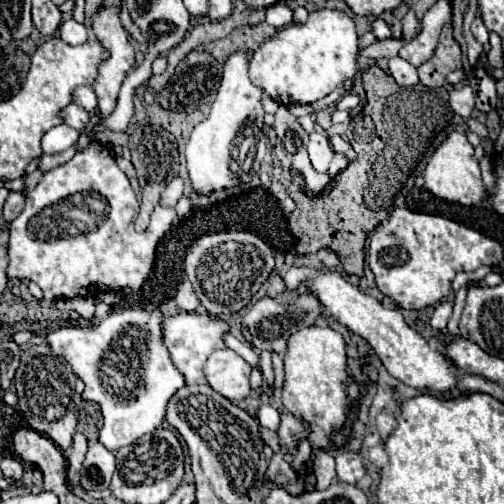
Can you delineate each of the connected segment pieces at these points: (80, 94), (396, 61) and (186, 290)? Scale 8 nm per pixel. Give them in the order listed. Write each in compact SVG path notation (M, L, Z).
M80 86L78 90L74 90L74 104L82 106L86 112L94 112L98 108L96 96L94 96L92 88L88 88L88 86Z
M398 56L388 60L388 70L390 70L390 76L398 82L398 86L408 88L408 86L418 84L418 74L416 74L416 68L414 68L410 62L406 62L406 60L398 58Z
M184 280L184 282L180 284L178 294L176 294L176 304L178 304L178 308L184 310L184 312L196 312L196 308L198 308L200 302L198 302L198 296L194 294L194 290L192 290L192 286L190 286L188 280Z

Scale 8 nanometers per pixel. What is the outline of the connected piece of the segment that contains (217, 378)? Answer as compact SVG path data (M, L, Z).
M230 348L210 354L204 366L206 382L212 390L218 390L224 398L238 404L250 394L250 364Z

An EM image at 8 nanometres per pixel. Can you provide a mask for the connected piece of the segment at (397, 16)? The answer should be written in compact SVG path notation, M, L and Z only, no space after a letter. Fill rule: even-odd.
M400 5L398 10L388 10L382 14L382 18L386 20L386 23L389 25L391 32L393 32L394 38L402 37L402 18L406 14L406 10L409 10L407 5Z

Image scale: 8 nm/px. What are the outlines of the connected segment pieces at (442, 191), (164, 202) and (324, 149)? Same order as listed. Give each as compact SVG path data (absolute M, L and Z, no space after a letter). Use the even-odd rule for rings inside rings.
M450 132L446 142L442 142L430 156L424 168L424 186L442 200L458 202L462 206L474 206L484 200L484 184L480 176L478 160L474 158L474 146L466 140L464 132Z
M174 178L174 180L166 186L166 190L162 192L162 196L160 196L160 206L164 206L164 208L174 208L176 202L180 200L180 196L182 196L182 190L184 190L182 178Z
M312 132L310 134L310 142L308 142L308 154L310 154L310 162L312 166L318 170L318 172L326 172L332 158L334 158L334 152L328 144L328 138L318 134L318 132Z

